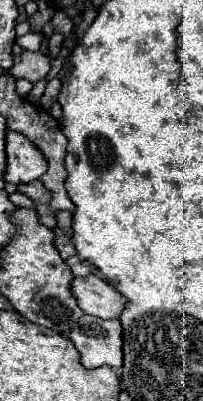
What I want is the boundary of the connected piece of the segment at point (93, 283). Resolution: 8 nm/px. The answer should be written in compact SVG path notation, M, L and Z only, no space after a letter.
M89 274L83 278L71 280L71 292L77 298L79 308L85 314L99 316L99 318L119 318L125 298L115 292L105 280Z

